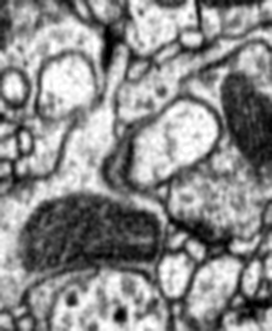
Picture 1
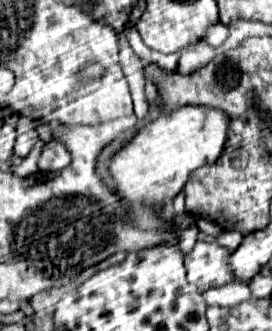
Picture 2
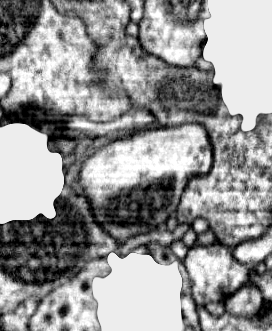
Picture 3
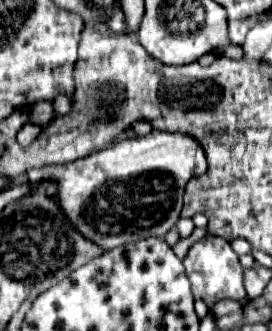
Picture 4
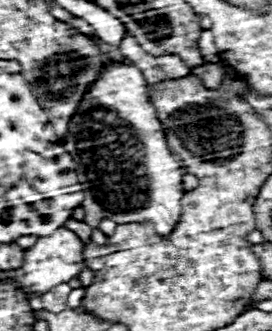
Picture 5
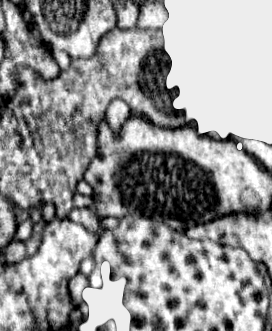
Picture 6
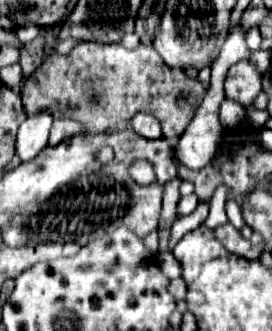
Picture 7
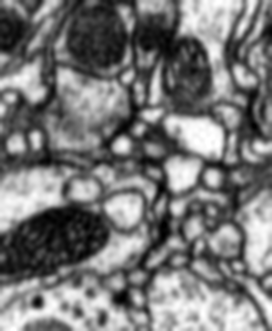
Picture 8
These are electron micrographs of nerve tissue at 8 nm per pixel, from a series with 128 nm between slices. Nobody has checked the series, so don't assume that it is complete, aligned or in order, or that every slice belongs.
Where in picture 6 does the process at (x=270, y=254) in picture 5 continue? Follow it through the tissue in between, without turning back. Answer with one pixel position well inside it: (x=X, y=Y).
(x=24, y=51)

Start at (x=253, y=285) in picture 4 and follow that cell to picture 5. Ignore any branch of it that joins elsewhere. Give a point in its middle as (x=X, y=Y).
(x=55, y=301)

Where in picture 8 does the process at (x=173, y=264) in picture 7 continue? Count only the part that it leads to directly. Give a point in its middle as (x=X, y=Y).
(x=135, y=297)

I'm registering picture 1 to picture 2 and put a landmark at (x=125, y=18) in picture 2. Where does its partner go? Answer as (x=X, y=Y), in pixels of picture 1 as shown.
(x=108, y=23)

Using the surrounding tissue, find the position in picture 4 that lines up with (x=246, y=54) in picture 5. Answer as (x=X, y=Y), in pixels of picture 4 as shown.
(x=20, y=67)

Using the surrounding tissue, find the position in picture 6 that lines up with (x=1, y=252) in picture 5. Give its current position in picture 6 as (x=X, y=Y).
(x=72, y=302)

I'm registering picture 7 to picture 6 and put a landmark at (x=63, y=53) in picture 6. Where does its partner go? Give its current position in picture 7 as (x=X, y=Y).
(x=198, y=58)

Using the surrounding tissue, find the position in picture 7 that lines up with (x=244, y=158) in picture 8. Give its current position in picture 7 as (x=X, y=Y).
(x=257, y=122)

